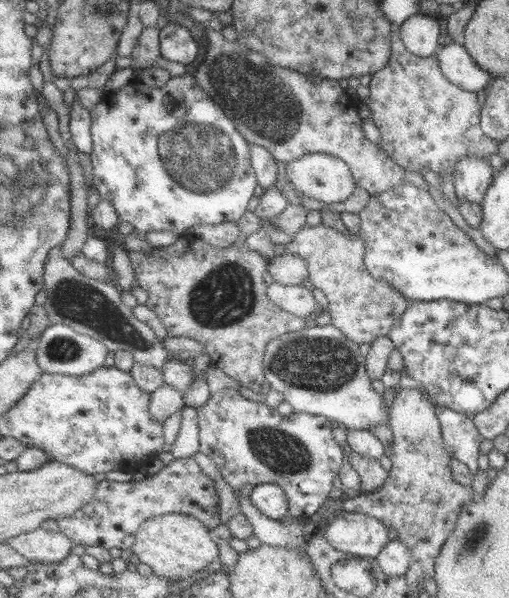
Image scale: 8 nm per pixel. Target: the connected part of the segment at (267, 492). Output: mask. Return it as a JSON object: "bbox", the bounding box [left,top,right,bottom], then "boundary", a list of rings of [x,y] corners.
{"bbox":[250,484,290,520],"boundary":[[[259,484],[250,495],[252,502],[263,510],[263,514],[275,520],[285,519],[290,514],[290,501],[286,491],[276,484]]]}

